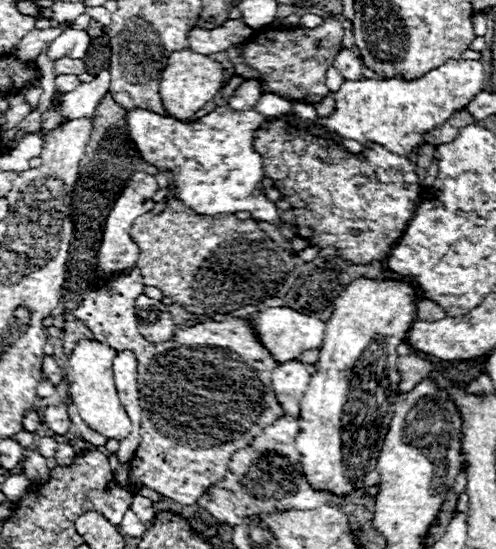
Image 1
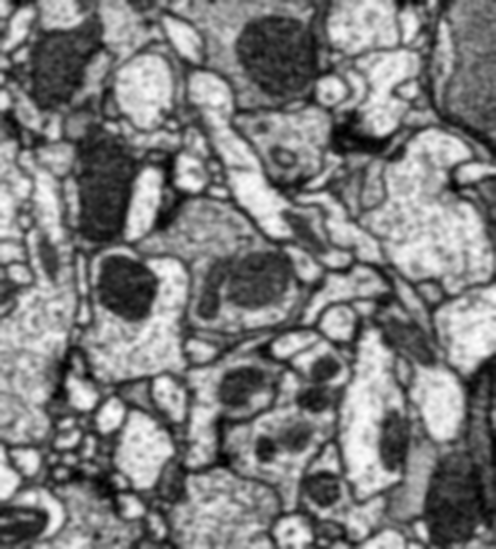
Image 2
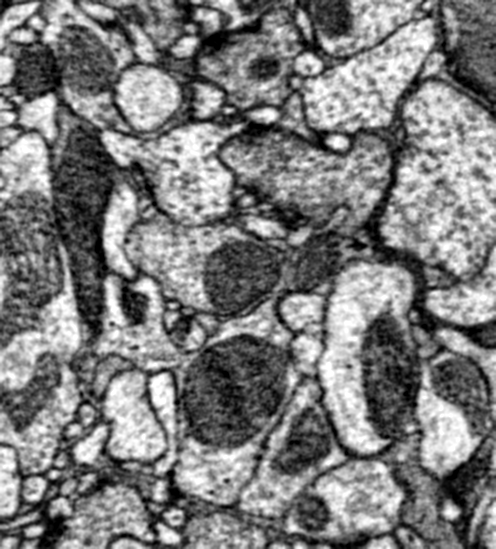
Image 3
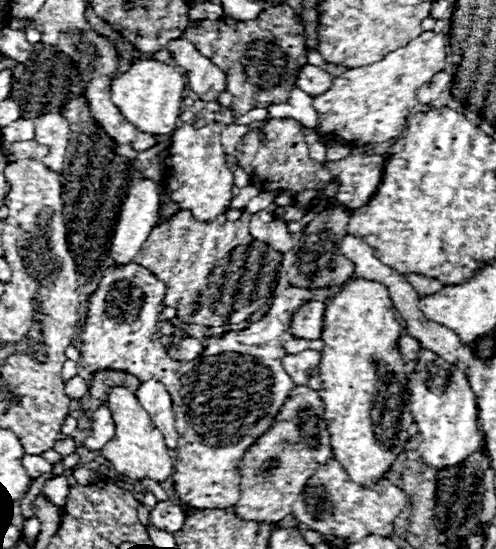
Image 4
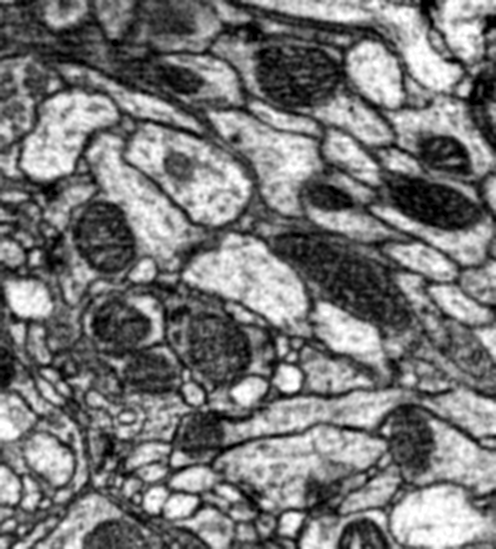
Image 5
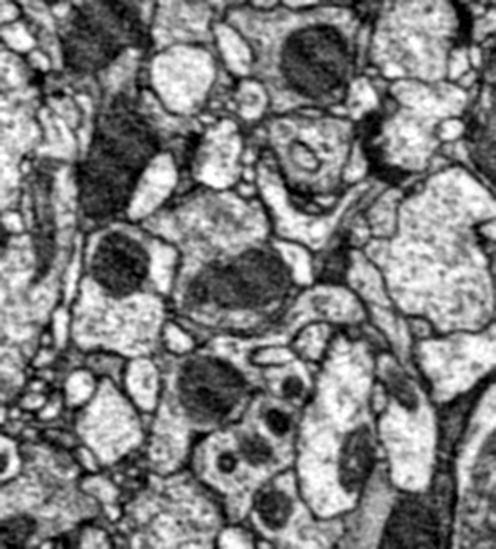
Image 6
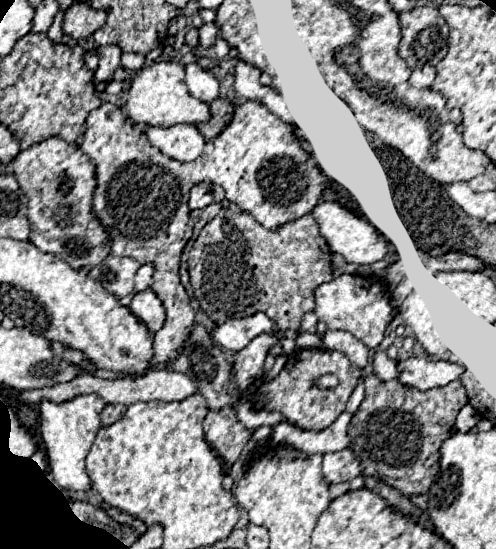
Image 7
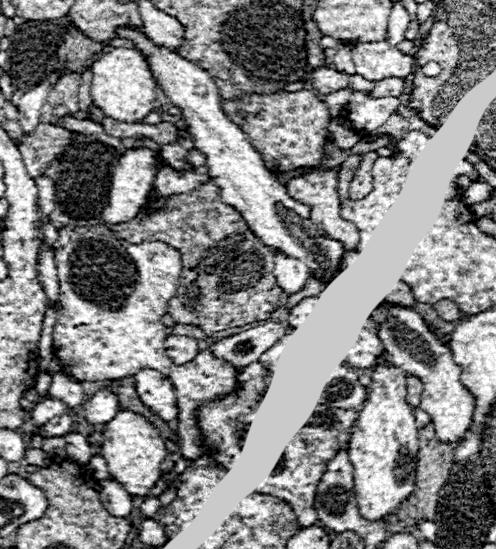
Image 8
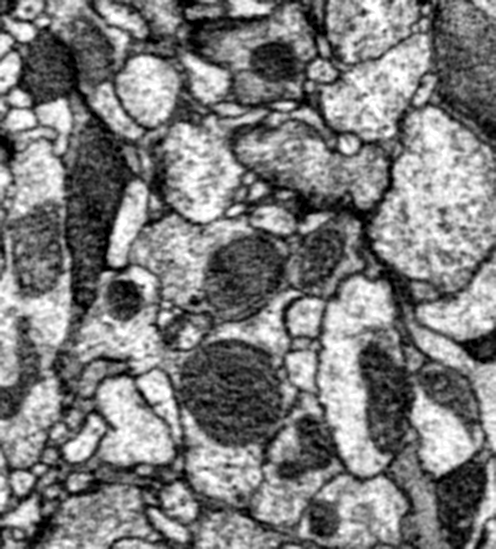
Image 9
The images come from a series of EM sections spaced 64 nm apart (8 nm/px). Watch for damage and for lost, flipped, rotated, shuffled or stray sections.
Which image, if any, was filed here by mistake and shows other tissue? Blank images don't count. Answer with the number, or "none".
5

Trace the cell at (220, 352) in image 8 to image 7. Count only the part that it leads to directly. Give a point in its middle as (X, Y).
(144, 274)

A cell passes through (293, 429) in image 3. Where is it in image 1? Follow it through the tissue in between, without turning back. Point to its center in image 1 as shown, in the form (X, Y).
(269, 478)

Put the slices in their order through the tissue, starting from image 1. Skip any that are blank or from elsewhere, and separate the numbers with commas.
1, 3, 9, 4, 7, 6, 2, 8

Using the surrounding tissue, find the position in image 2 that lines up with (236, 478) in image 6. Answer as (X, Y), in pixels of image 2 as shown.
(279, 469)

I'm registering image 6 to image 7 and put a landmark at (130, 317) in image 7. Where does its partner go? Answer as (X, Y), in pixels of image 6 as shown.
(323, 352)

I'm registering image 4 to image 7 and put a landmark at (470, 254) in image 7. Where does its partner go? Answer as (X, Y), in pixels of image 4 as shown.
(98, 118)

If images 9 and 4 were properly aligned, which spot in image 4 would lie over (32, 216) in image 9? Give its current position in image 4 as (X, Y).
(28, 223)

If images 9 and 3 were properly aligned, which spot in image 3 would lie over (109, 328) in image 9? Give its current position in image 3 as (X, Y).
(119, 330)

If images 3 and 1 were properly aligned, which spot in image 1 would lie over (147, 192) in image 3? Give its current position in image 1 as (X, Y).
(170, 178)

